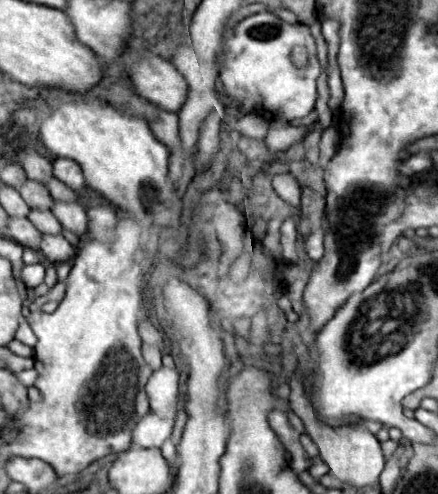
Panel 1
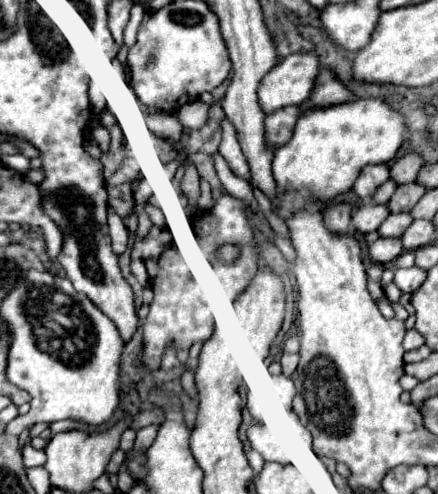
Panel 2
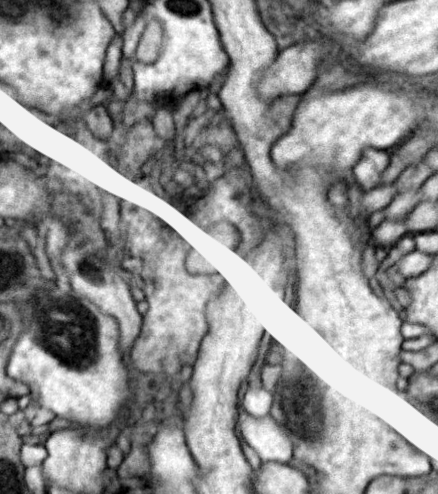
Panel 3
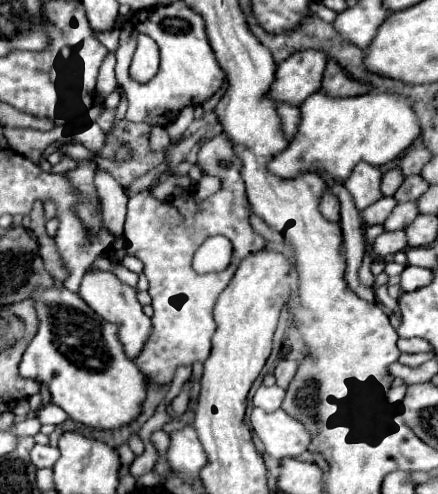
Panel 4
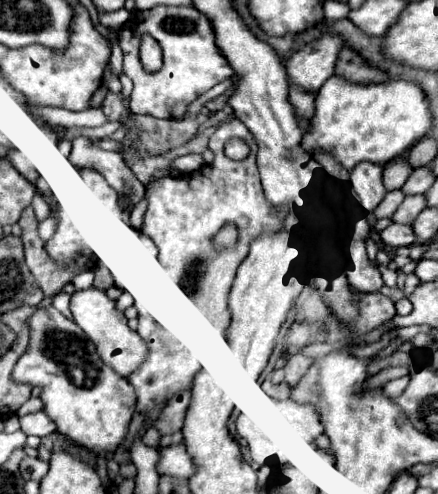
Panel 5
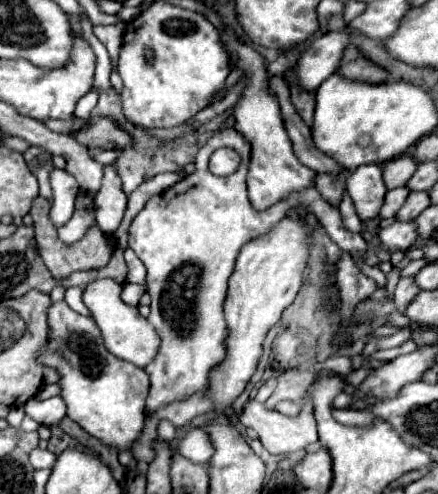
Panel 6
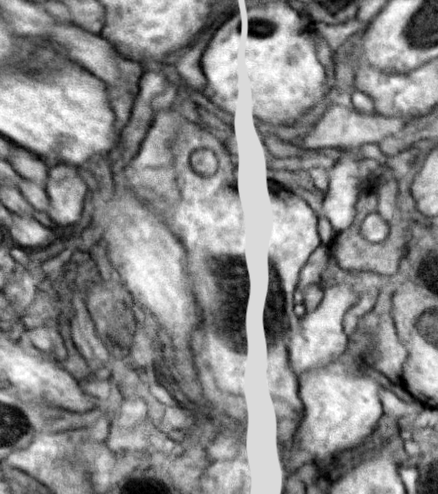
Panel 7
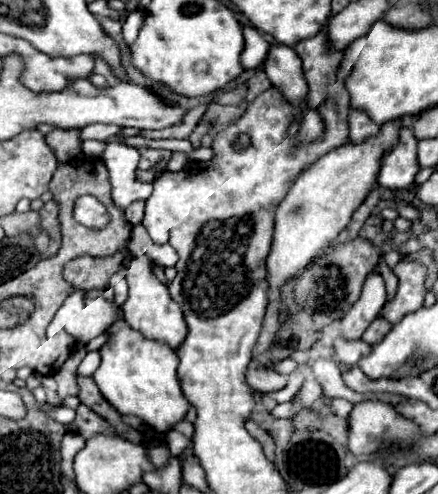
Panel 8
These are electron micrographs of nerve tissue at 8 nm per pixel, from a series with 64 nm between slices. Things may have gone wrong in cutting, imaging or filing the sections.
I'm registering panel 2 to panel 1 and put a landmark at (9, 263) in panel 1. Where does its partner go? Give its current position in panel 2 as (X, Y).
(429, 269)

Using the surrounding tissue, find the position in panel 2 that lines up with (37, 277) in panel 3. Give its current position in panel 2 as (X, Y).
(41, 281)

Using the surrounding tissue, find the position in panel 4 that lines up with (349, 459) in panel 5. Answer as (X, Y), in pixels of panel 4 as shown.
(341, 467)

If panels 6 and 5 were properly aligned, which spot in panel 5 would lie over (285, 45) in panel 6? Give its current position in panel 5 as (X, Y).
(291, 39)

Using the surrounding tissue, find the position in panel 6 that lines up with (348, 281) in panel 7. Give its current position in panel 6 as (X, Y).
(95, 281)

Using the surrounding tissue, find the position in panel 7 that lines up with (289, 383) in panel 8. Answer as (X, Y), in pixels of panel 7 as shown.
(165, 420)

